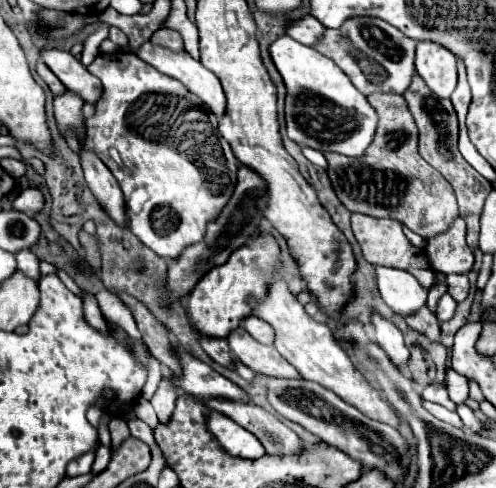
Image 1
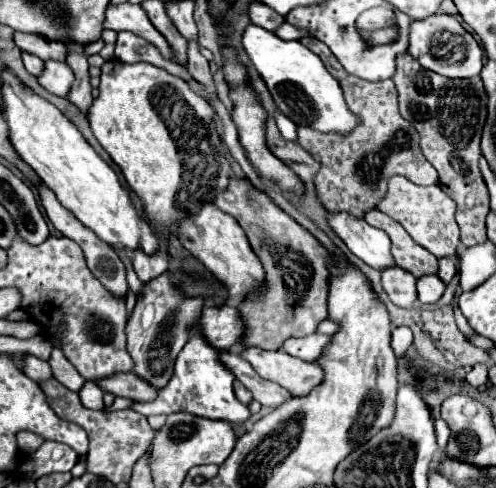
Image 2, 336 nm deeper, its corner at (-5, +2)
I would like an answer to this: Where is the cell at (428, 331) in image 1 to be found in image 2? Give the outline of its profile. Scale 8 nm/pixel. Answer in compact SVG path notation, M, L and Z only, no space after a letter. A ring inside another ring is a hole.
M401 268L383 270L383 288L395 306L417 306L417 278L411 276L411 272Z

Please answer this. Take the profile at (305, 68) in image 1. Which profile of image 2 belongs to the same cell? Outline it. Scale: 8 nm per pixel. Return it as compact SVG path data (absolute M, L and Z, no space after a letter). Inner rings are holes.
M249 24L243 32L243 46L273 94L277 108L297 126L309 126L323 134L335 132L341 136L351 134L359 126L361 118L347 106L339 80L335 80L323 60L299 40L281 40L275 32Z

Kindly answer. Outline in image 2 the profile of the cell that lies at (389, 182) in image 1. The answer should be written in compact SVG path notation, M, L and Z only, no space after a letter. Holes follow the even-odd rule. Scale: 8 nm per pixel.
M301 38L301 42L325 60L327 70L339 80L349 108L363 120L351 136L319 134L303 126L297 128L299 146L305 148L309 154L315 154L321 162L321 170L315 176L315 186L323 206L329 212L349 212L357 218L363 218L369 210L377 208L379 200L383 200L391 176L405 176L413 184L421 186L439 184L437 170L427 162L427 158L423 158L419 146L419 132L409 120L399 114L397 90L393 80L369 82L355 78L345 72L345 68L333 56L327 44L317 38Z

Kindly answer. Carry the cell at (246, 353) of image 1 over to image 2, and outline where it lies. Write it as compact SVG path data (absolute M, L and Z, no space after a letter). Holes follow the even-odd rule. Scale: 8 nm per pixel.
M243 348L239 352L255 372L271 382L281 384L293 396L307 396L323 380L323 370L315 362L305 362L281 350L263 350L263 348Z

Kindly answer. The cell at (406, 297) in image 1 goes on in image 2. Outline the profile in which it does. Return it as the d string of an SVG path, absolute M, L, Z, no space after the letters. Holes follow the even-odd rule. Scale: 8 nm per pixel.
M347 212L329 214L329 224L337 236L343 238L347 248L371 268L387 270L397 266L391 254L391 240L387 232L369 226L363 218L355 218Z

